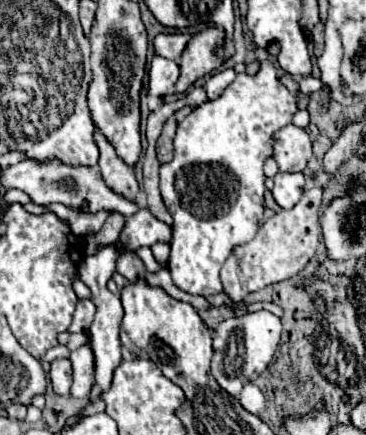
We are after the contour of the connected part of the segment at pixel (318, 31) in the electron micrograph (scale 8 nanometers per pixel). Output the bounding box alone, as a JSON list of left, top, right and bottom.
[312,22,324,58]

